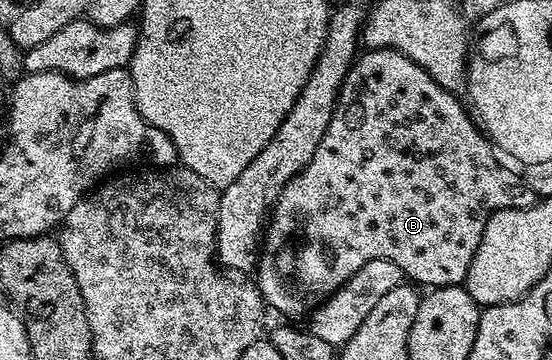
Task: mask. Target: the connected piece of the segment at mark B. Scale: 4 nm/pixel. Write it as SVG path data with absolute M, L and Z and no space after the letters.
M375 47L364 53L354 58L353 66L350 67L345 78L345 84L337 93L333 116L327 125L327 133L323 133L323 141L319 141L319 149L315 149L311 161L307 161L305 168L278 193L271 214L264 224L263 242L259 247L259 262L255 267L255 282L270 312L278 311L281 315L302 314L301 316L304 316L313 310L314 301L320 301L325 296L335 293L350 277L359 273L359 269L363 269L367 261L395 261L395 265L399 265L401 274L406 280L417 285L426 283L426 288L429 289L464 284L467 269L471 265L471 257L479 245L489 216L494 211L502 211L508 207L529 207L535 202L535 195L532 195L523 184L513 183L517 179L515 172L508 171L505 167L497 167L498 156L495 154L493 144L482 134L478 124L471 118L466 104L464 102L461 104L454 92L440 87L423 68L415 65L415 61L411 61L411 57L403 53L392 51L389 47Z

